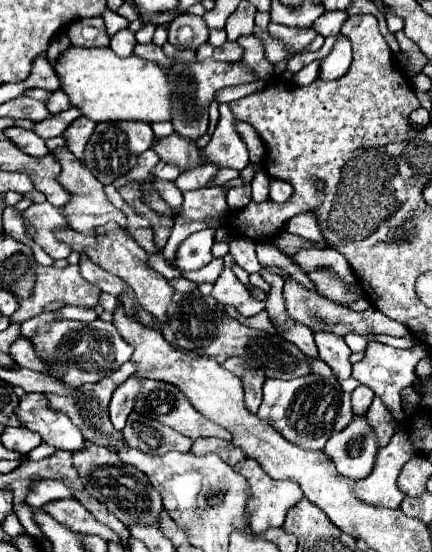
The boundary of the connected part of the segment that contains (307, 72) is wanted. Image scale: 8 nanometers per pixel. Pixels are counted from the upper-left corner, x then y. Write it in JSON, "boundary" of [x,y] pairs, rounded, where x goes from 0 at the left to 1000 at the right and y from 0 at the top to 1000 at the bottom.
{"boundary":[[[725,111],[720,118],[711,118],[692,129],[692,154],[711,154],[738,139],[738,114],[743,111]]]}

